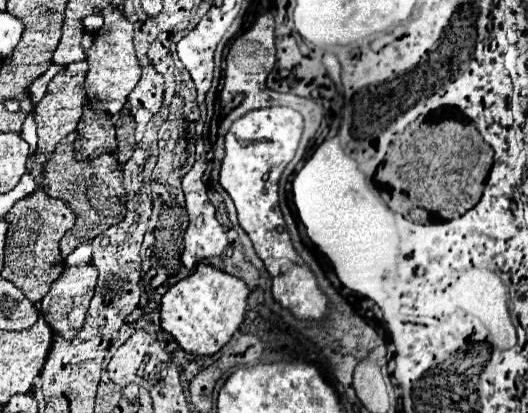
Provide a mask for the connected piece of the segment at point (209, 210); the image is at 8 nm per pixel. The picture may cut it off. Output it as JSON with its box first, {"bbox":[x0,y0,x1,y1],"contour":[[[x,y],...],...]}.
{"bbox":[182,159,228,269],"contour":[[[198,159],[194,163],[194,167],[184,175],[182,179],[182,191],[186,195],[186,211],[188,211],[188,229],[184,233],[184,251],[182,251],[182,263],[186,265],[186,269],[194,269],[202,259],[214,257],[214,255],[222,255],[222,251],[228,247],[228,237],[226,231],[222,229],[222,225],[216,221],[216,209],[214,205],[208,201],[206,195],[206,187],[202,181],[202,173],[206,169],[206,161]]]}

